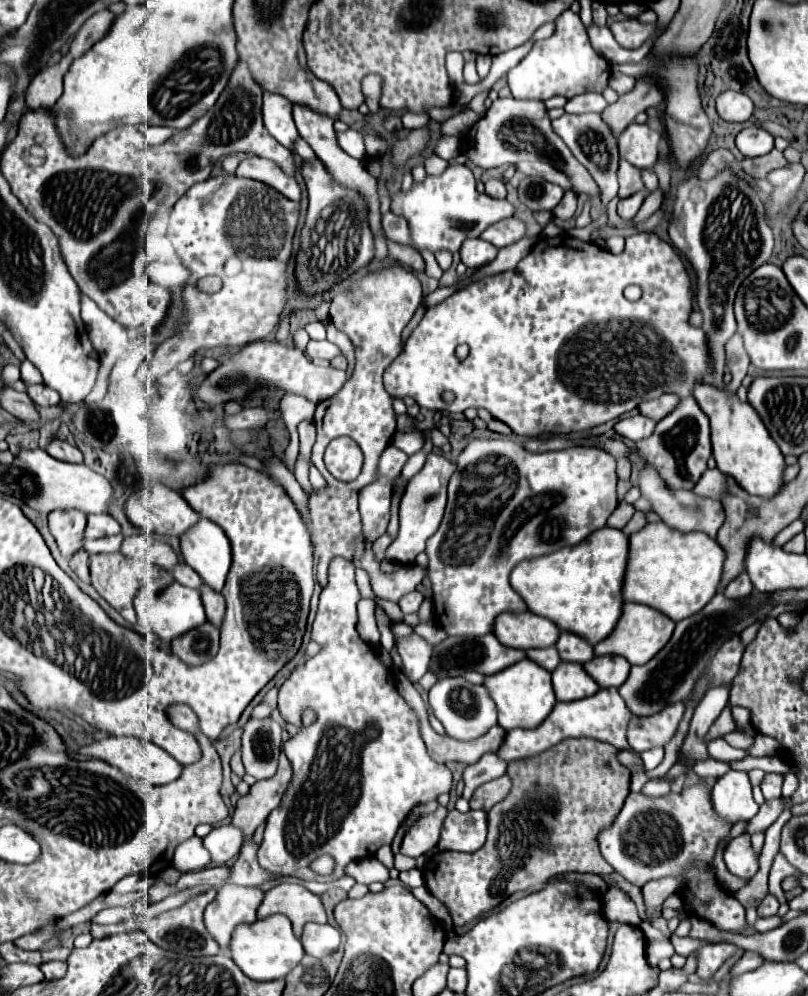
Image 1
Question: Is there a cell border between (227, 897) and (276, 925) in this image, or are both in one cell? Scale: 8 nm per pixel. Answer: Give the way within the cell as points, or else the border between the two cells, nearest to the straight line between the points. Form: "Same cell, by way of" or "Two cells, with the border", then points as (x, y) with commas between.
Two cells, with the border (229, 955), (231, 954), (230, 940), (232, 934), (234, 933), (234, 930), (240, 924), (251, 924), (252, 922), (255, 922), (257, 919)

